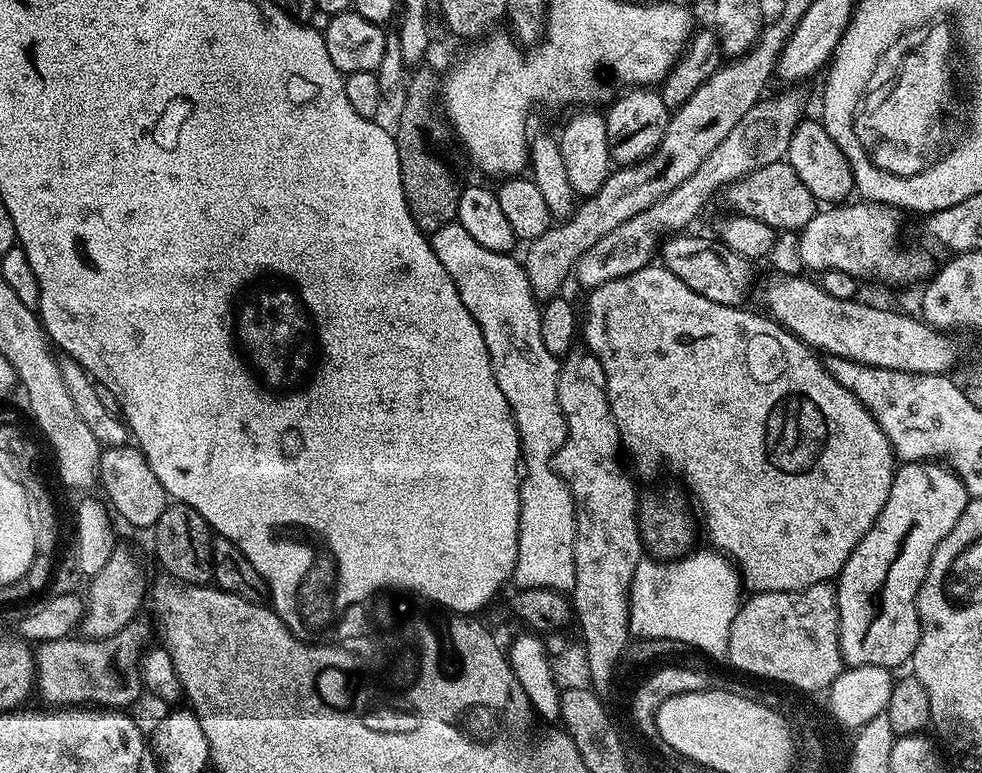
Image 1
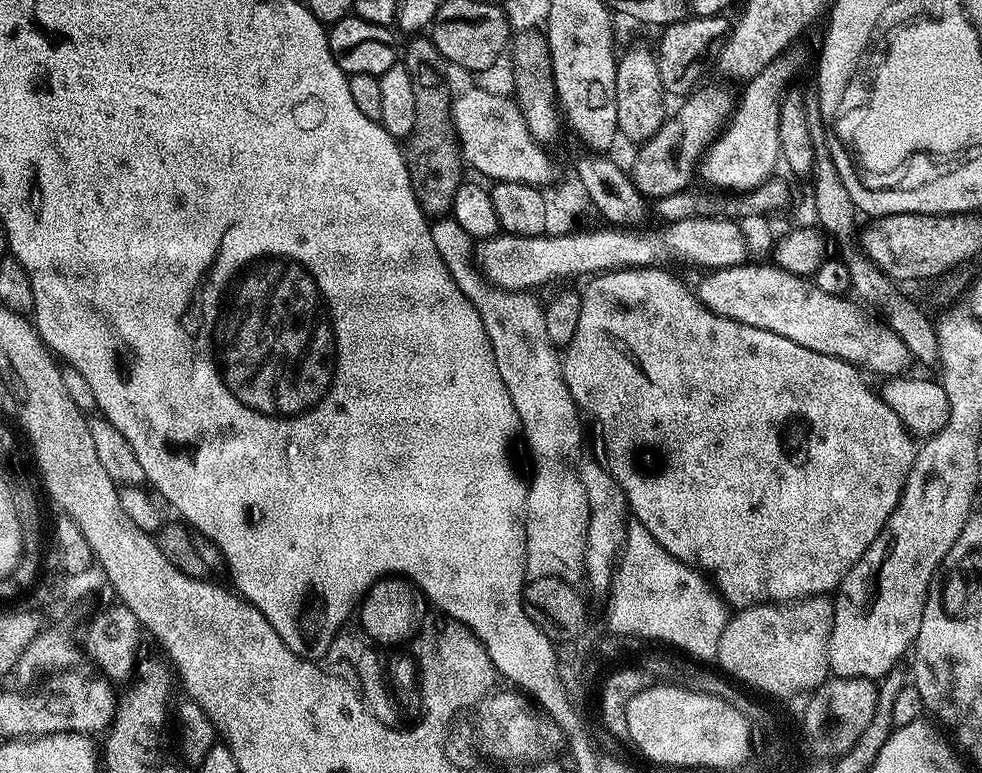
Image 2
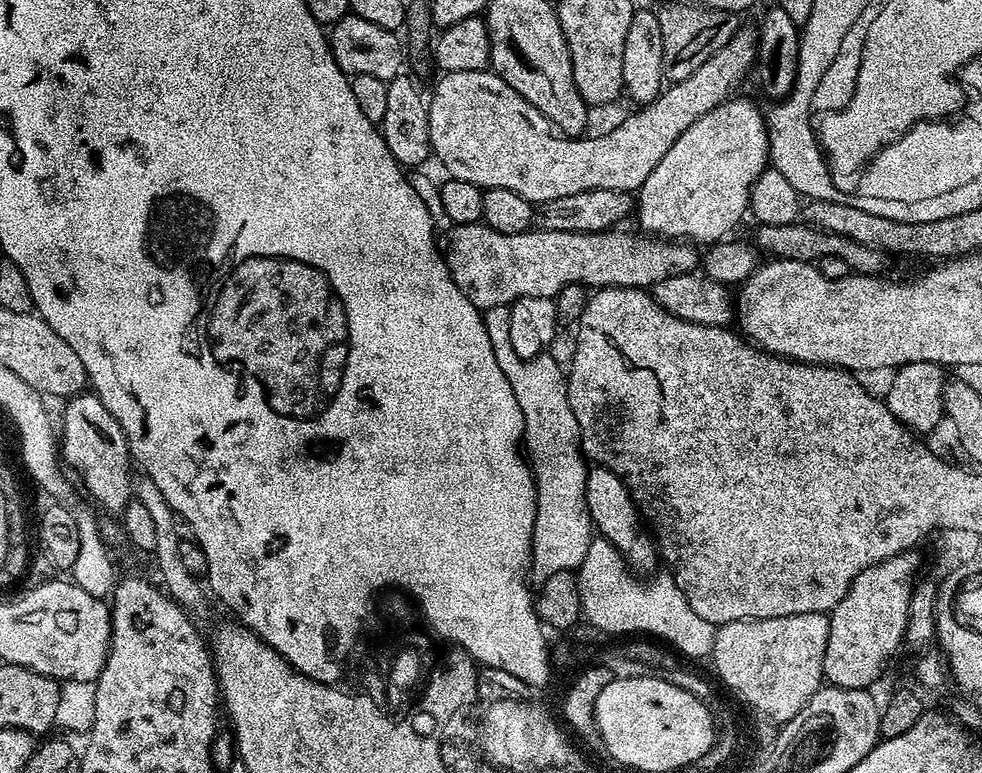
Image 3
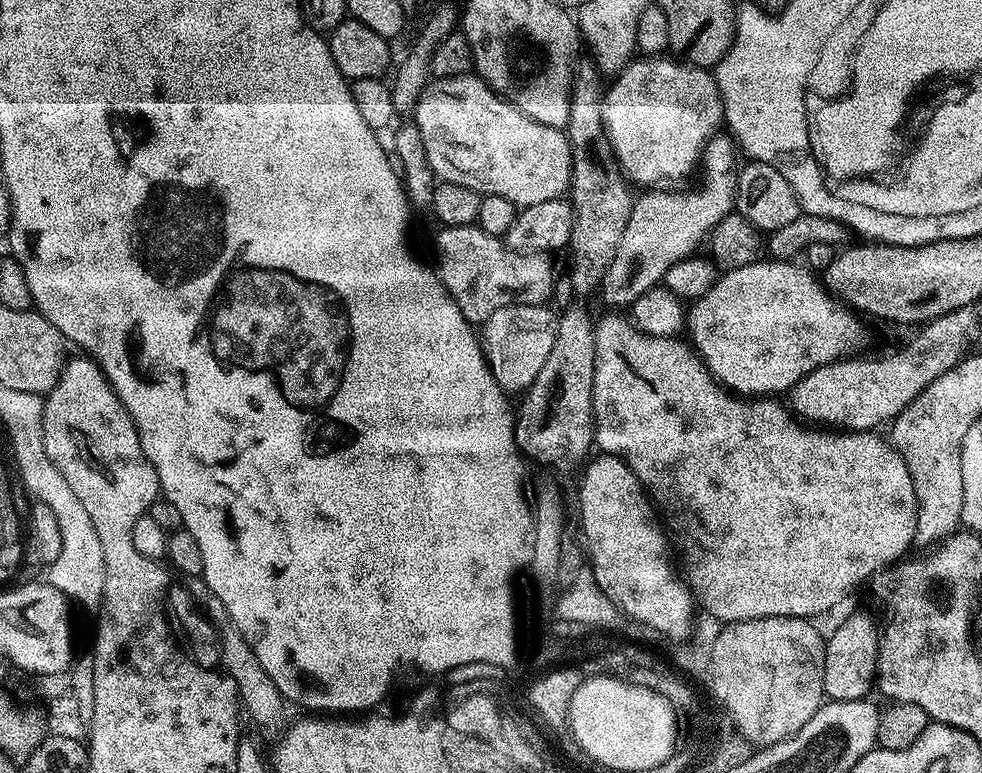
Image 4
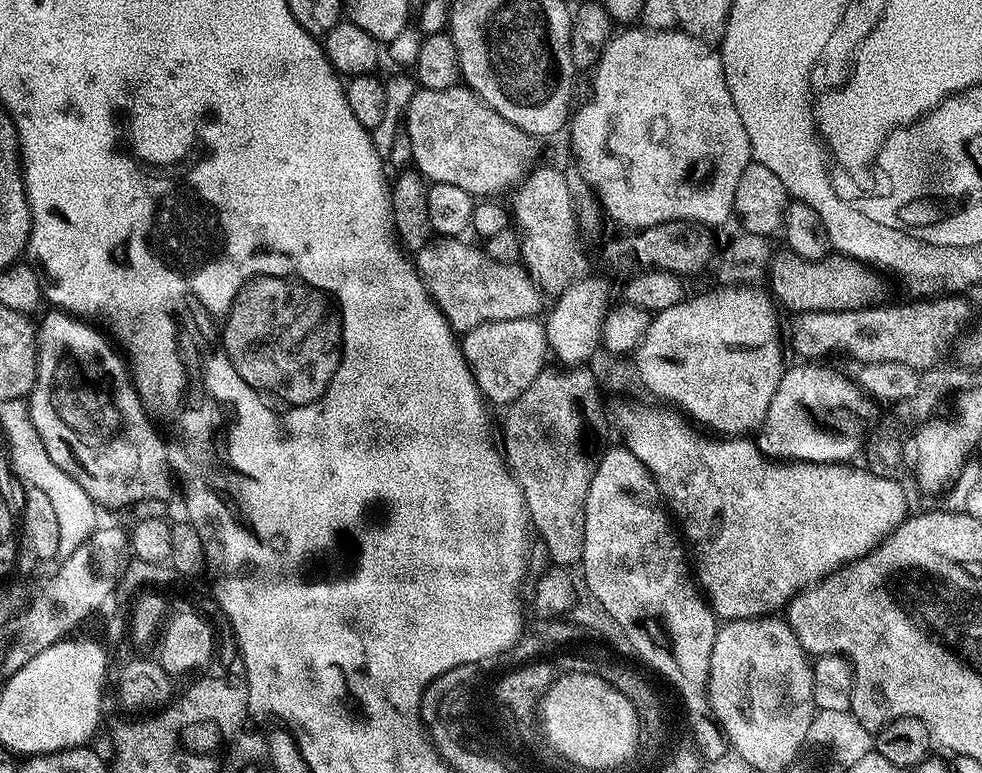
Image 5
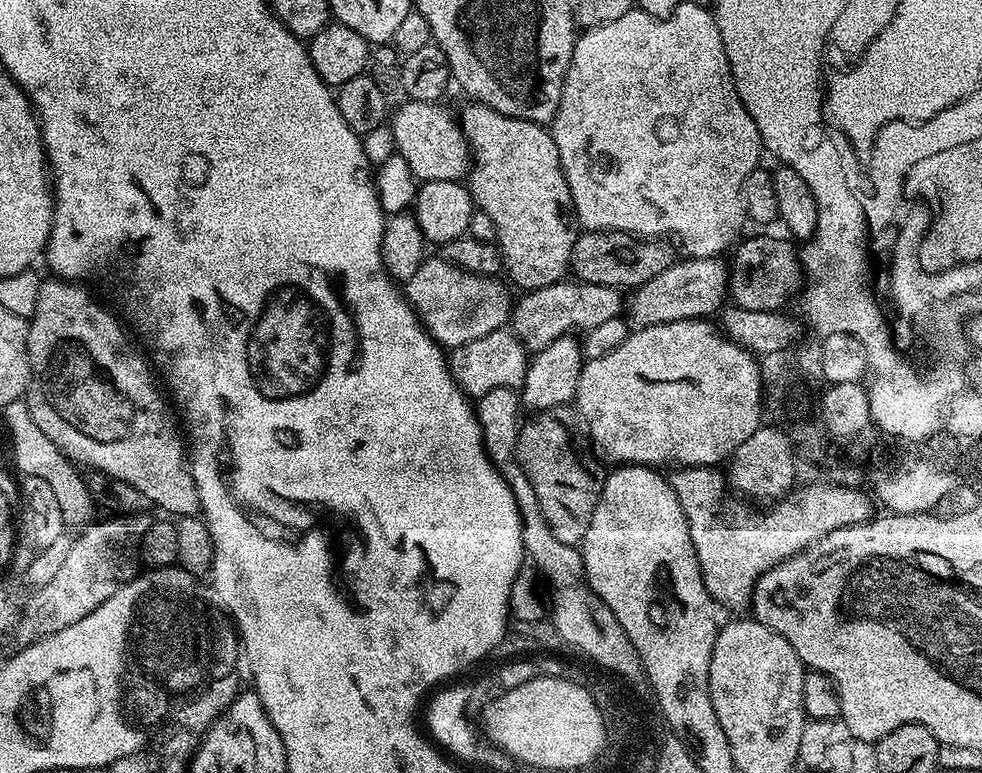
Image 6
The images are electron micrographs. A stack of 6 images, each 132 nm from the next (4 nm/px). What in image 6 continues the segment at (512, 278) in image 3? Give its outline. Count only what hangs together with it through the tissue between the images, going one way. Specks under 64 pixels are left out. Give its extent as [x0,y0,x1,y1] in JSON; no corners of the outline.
[402,254,514,350]

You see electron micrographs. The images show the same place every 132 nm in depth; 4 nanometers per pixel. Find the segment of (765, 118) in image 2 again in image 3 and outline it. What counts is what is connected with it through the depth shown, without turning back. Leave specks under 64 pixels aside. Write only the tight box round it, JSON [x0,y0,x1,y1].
[634,98,769,246]

